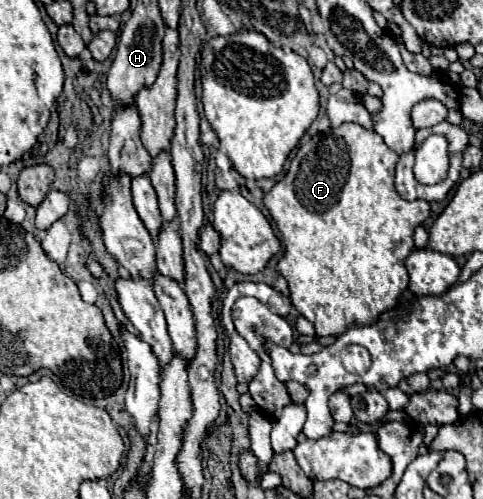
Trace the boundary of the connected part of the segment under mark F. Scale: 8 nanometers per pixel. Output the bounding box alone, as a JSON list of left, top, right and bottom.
[263,123,431,337]

